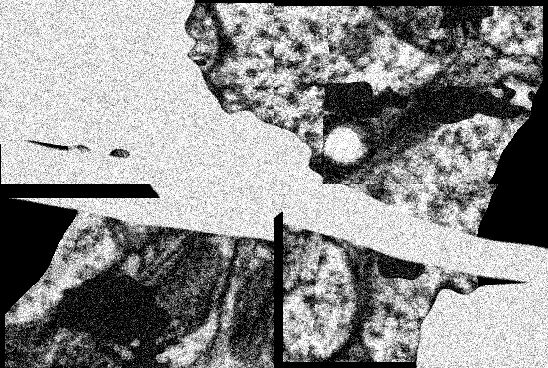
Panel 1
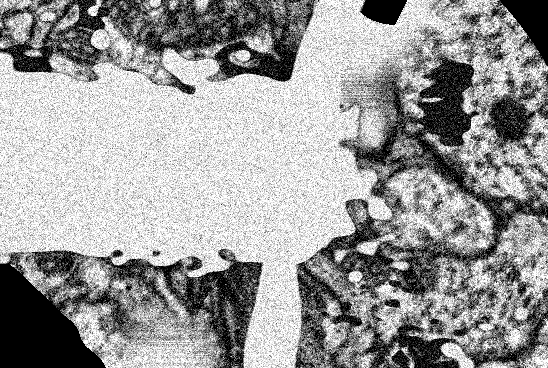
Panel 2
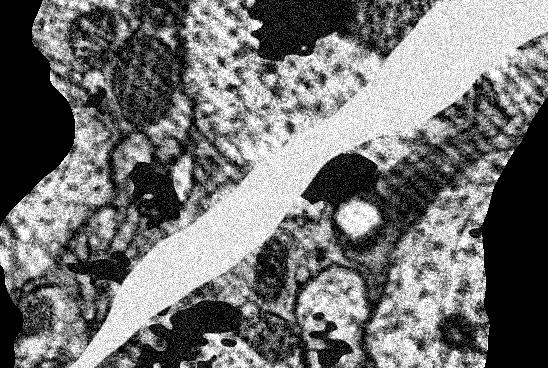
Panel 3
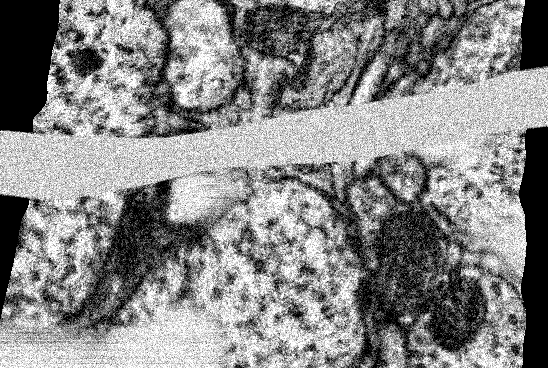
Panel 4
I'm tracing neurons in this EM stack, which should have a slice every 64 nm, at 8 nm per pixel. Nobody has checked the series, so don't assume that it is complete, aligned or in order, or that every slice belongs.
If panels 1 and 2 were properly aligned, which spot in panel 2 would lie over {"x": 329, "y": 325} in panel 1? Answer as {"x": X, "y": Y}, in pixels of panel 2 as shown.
{"x": 461, "y": 216}

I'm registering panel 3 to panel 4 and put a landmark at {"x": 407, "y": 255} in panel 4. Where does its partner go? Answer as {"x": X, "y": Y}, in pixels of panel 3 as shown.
{"x": 143, "y": 89}

